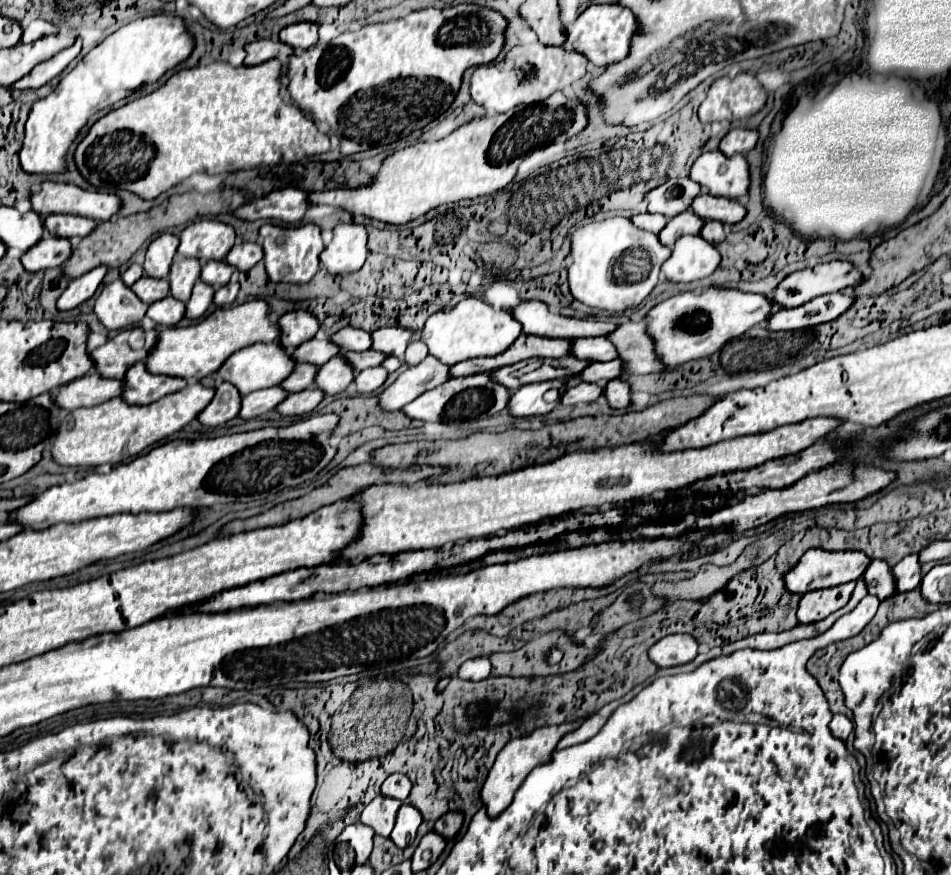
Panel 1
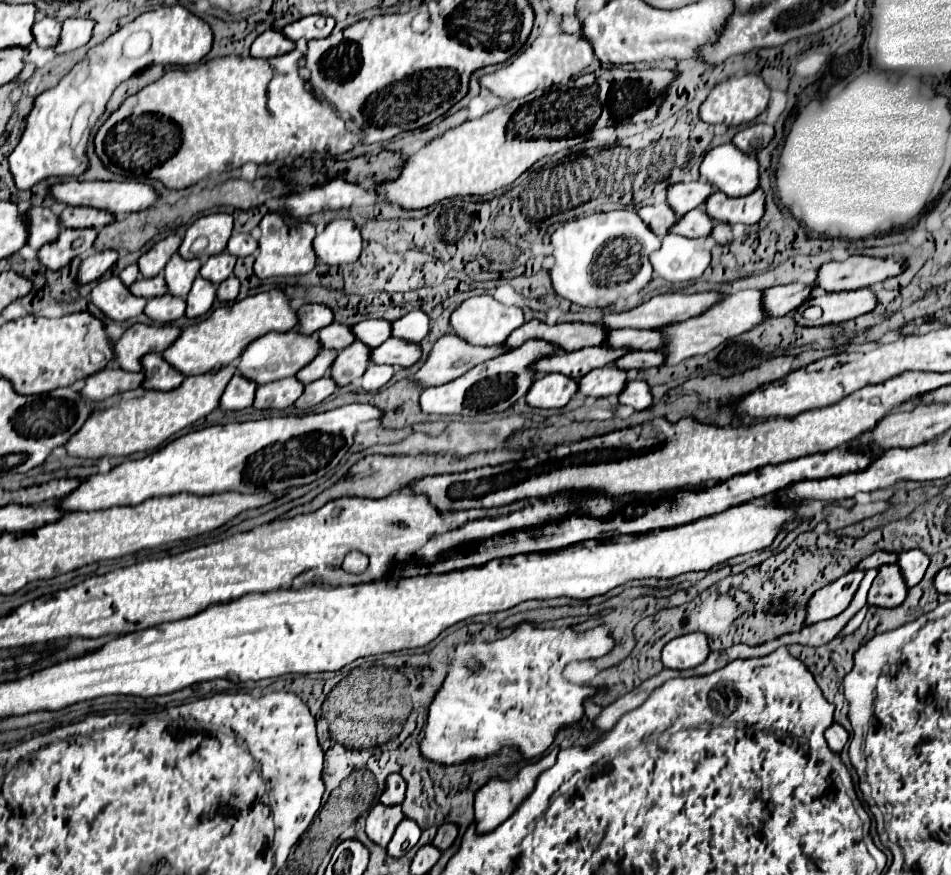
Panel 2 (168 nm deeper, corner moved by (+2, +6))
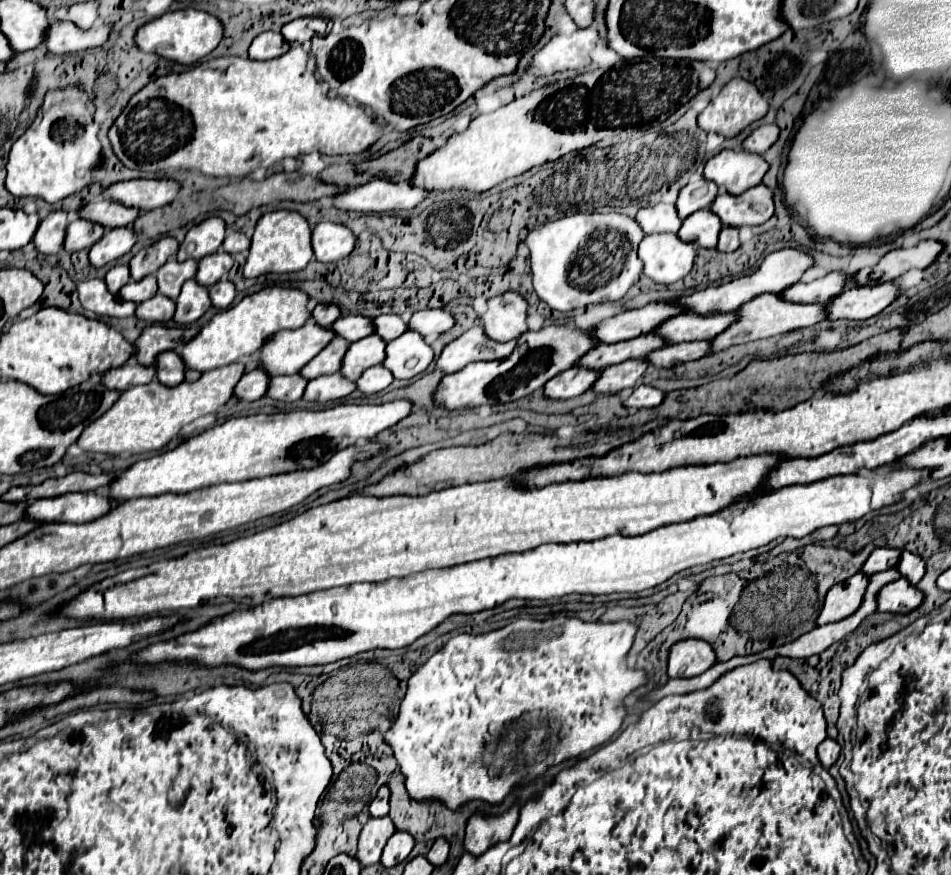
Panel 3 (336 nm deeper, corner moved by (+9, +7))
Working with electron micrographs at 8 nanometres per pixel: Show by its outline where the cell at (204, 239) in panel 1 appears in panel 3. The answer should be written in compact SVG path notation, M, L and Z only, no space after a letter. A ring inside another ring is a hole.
M209 217L197 225L193 225L183 241L183 249L185 251L185 260L193 258L195 261L203 259L205 255L215 253L221 243L223 243L223 233L225 233L225 221L221 217Z

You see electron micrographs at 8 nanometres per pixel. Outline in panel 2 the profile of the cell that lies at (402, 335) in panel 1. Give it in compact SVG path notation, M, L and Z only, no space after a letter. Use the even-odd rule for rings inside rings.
M414 310L392 322L392 336L418 344L430 332L430 320L424 312Z

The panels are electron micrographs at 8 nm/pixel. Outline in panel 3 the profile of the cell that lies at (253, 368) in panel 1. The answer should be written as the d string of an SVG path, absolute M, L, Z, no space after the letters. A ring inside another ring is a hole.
M311 317L301 329L281 331L265 349L261 349L263 369L271 377L299 373L321 349L325 349L335 333L331 329L319 327Z

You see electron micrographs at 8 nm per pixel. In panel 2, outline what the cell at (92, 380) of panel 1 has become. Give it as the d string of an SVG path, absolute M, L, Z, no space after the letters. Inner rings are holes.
M108 364L104 370L84 380L80 396L92 402L100 402L114 394L138 388L142 380L144 380L144 372L126 372L114 364Z

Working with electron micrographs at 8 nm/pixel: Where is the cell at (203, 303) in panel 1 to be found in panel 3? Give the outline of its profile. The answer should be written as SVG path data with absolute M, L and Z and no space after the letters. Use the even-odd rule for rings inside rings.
M189 279L181 289L181 295L177 297L177 311L173 319L179 325L189 325L195 323L209 307L211 299L207 289L203 285L197 285L195 279Z

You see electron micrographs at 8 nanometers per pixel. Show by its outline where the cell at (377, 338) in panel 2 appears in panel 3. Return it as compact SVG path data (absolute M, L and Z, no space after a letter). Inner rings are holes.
M381 315L375 319L375 323L377 323L375 333L385 341L393 341L409 329L407 321L403 321L399 315Z

